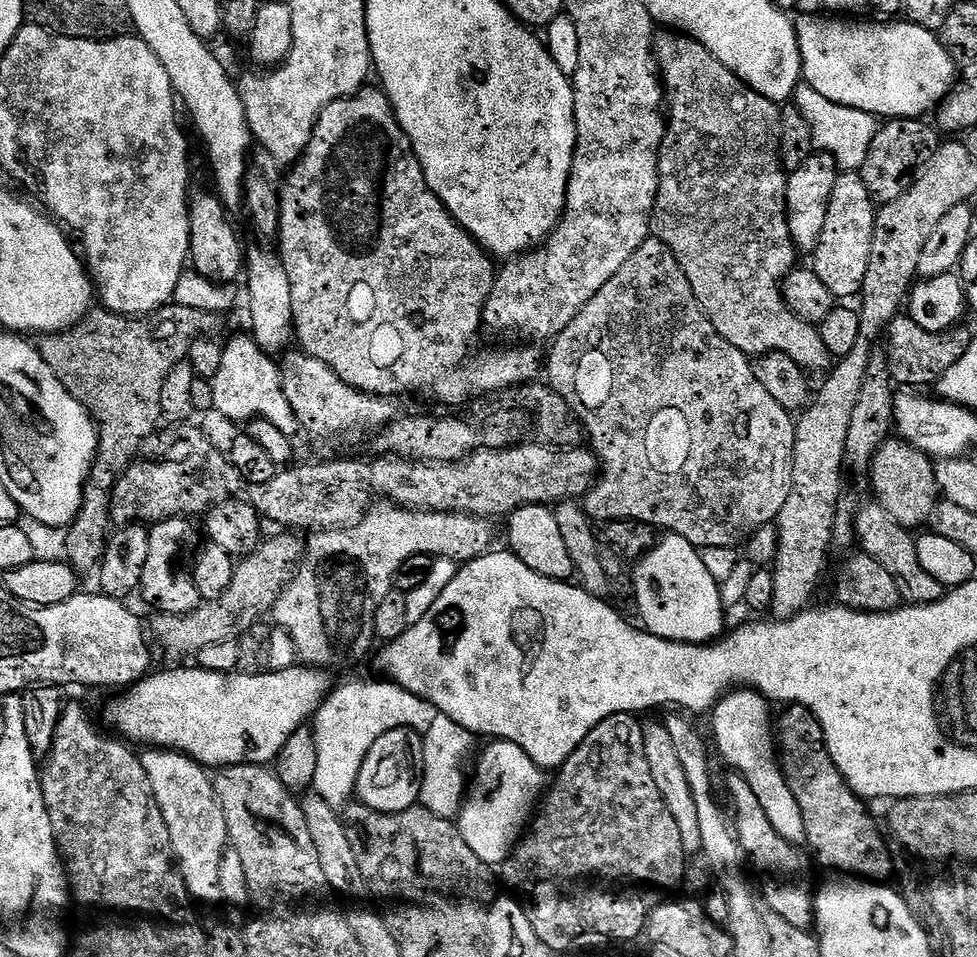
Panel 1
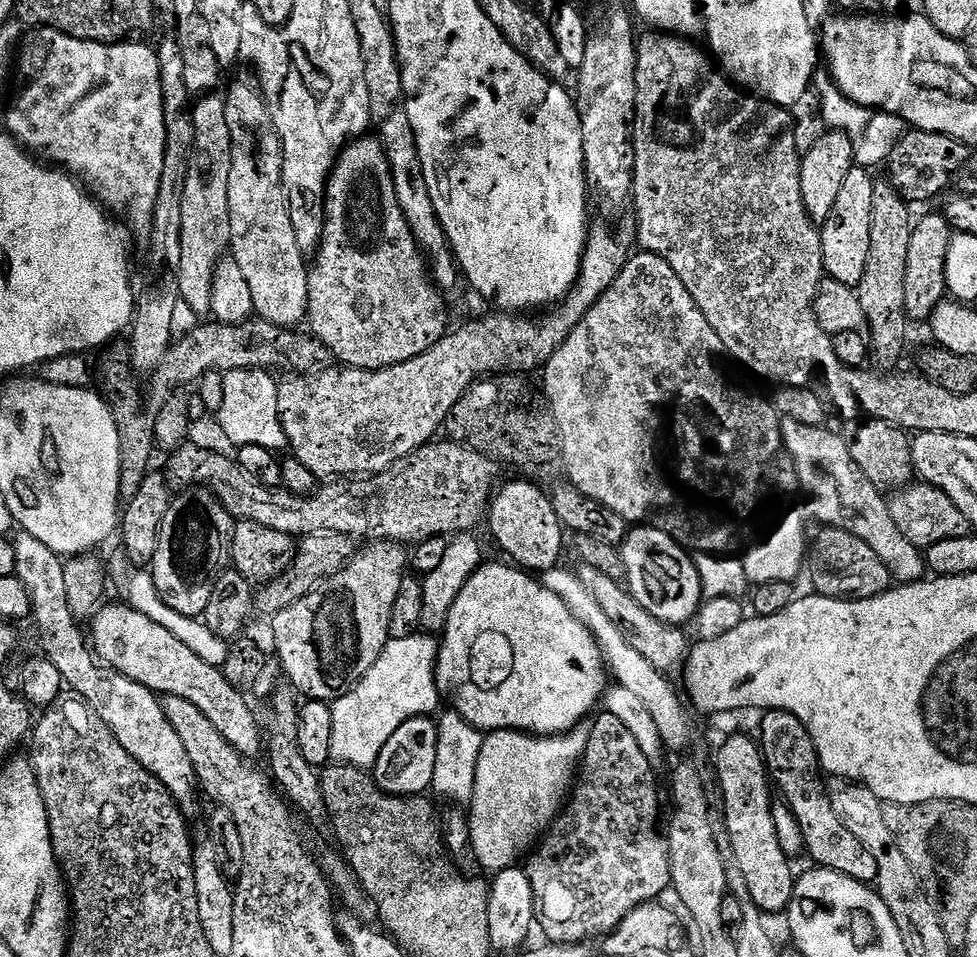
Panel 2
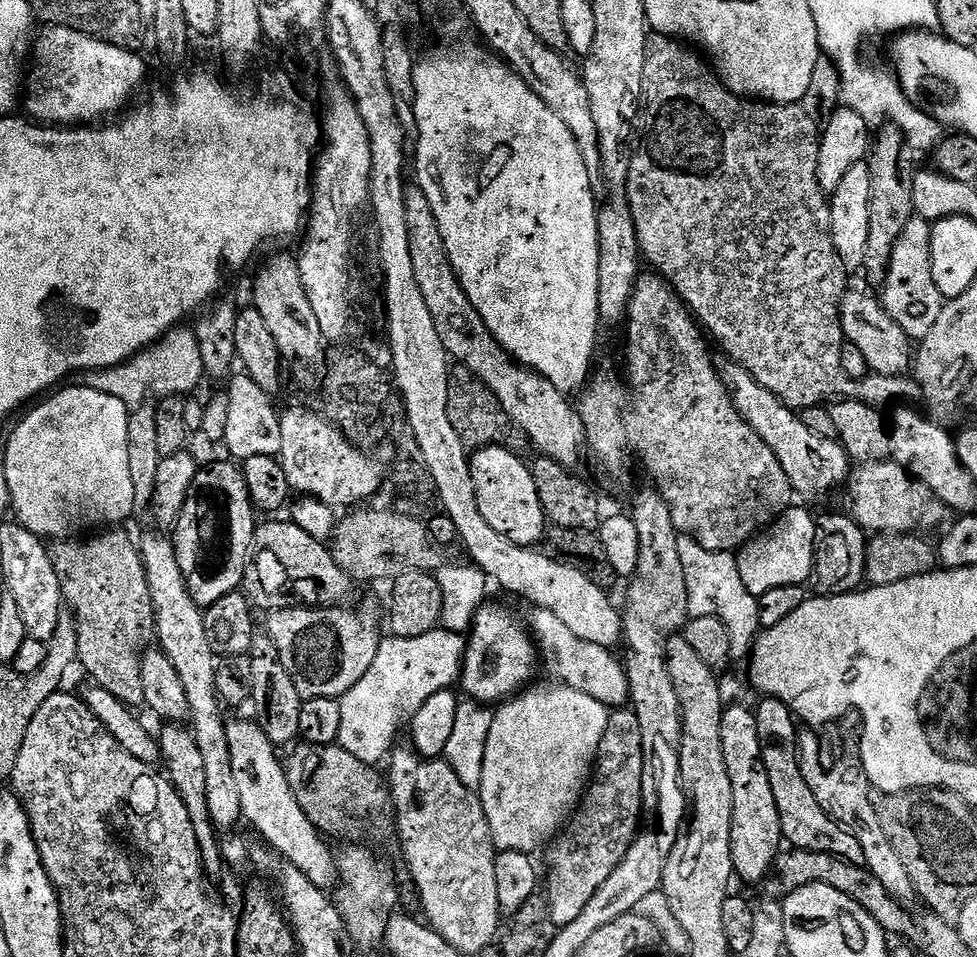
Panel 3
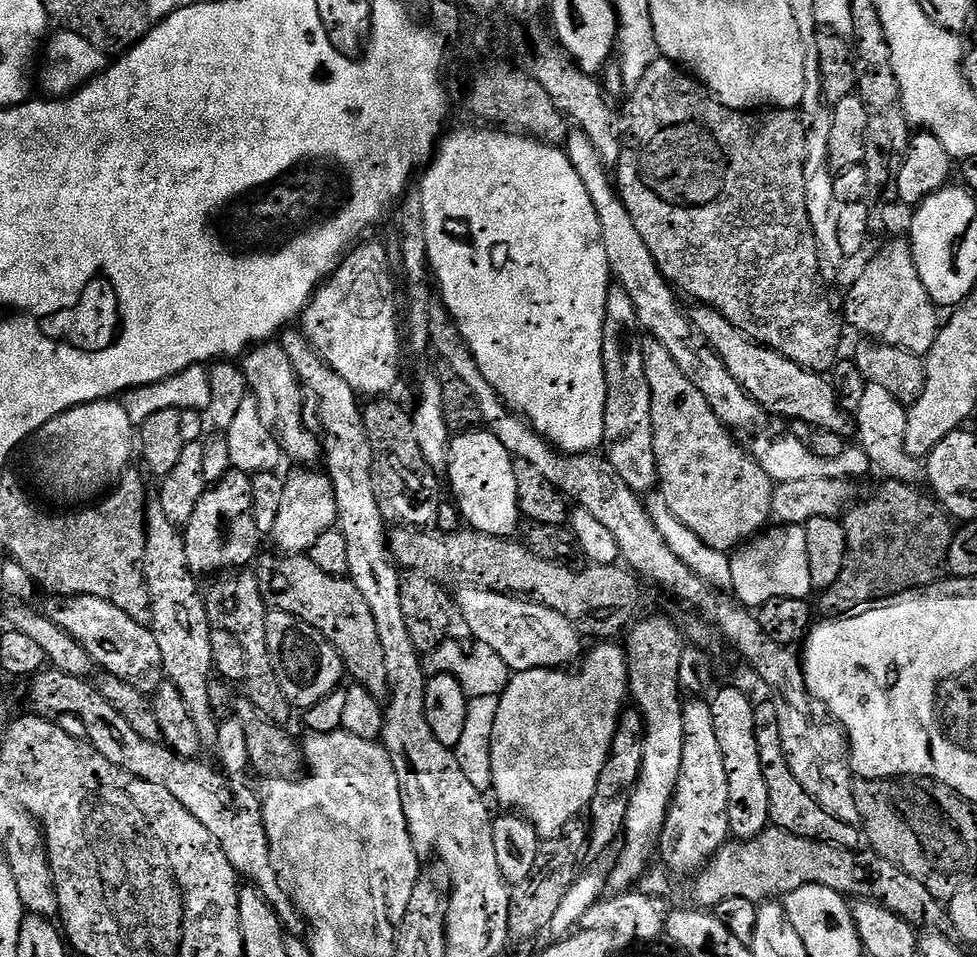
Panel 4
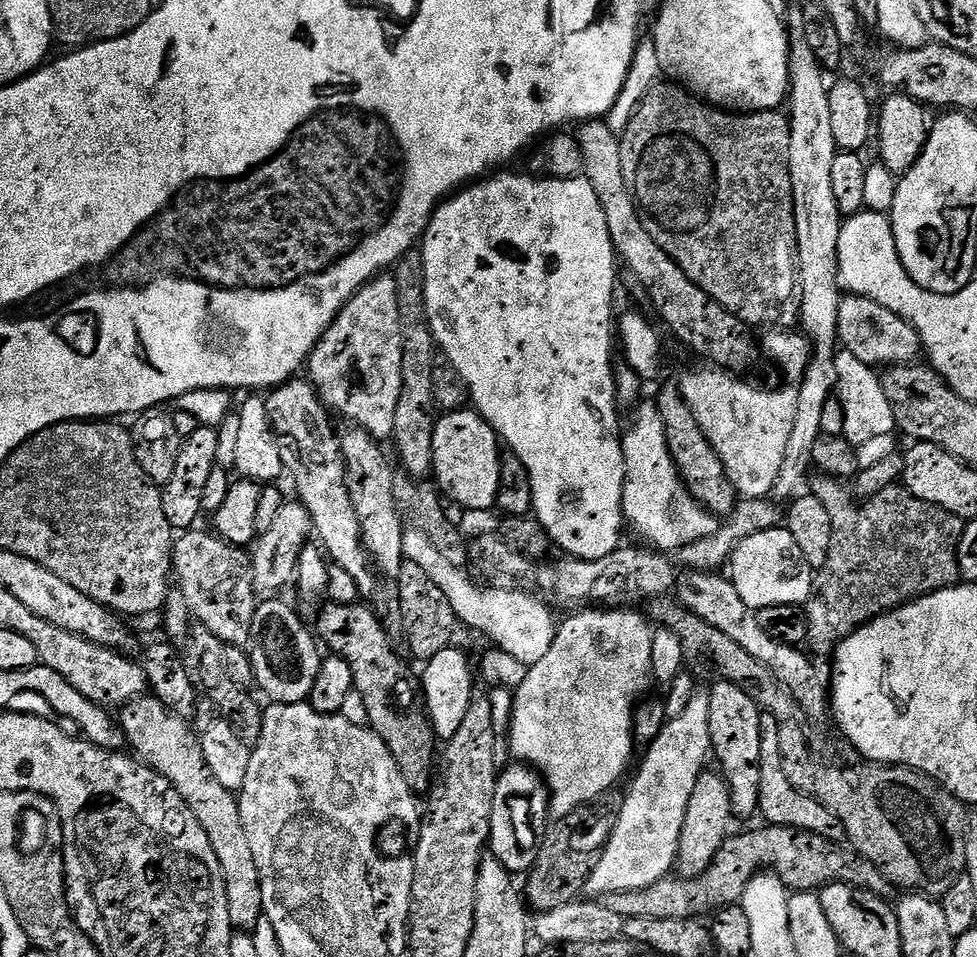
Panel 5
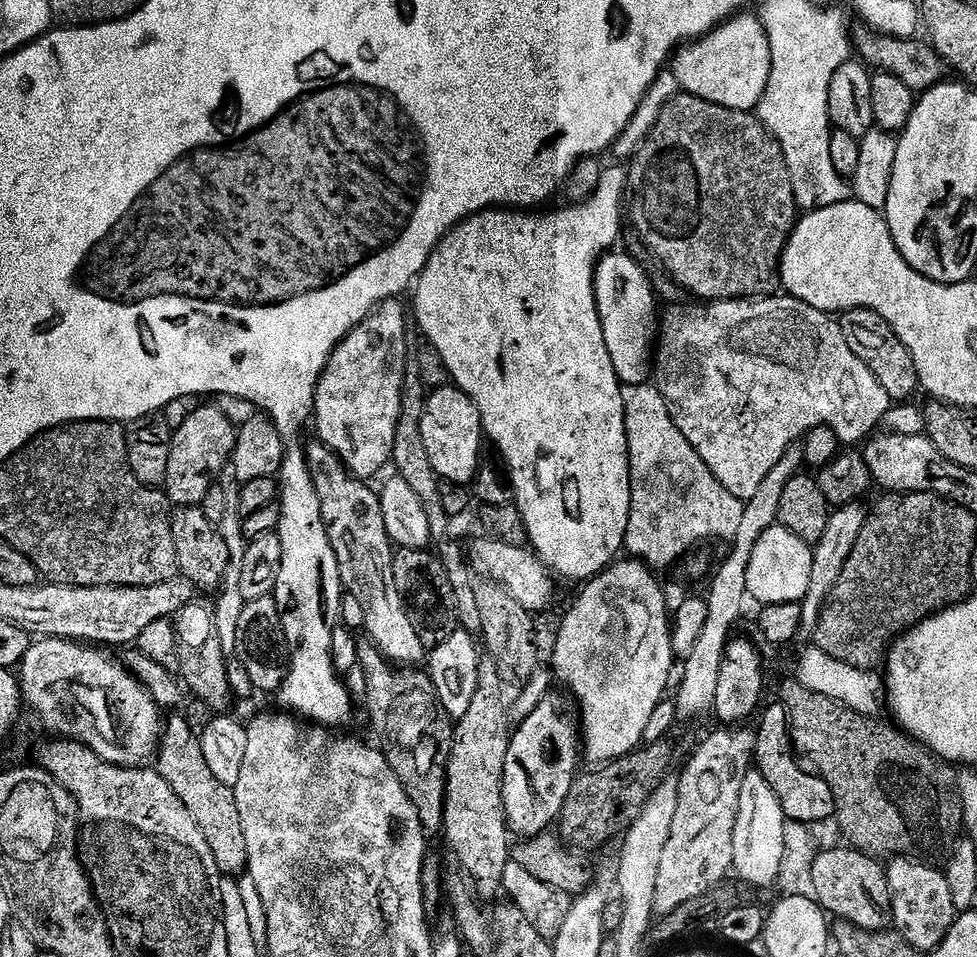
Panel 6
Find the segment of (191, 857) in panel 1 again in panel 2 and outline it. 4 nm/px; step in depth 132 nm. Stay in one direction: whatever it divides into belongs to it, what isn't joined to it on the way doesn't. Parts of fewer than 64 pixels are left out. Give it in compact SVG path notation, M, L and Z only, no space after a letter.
M22 532L19 537L13 539L13 546L16 554L16 566L14 573L24 586L26 586L29 600L29 609L32 620L36 622L39 632L42 634L41 651L45 659L52 661L57 666L58 672L62 674L65 685L79 698L84 699L91 709L110 727L118 742L125 747L130 754L146 771L154 774L158 782L172 795L174 801L184 813L185 817L192 818L196 812L196 792L198 793L198 781L193 763L190 762L189 754L186 753L186 746L174 731L174 726L166 719L165 711L160 704L161 699L155 692L133 679L126 678L115 668L109 667L96 656L95 651L88 645L84 631L78 628L78 622L69 609L66 599L66 576L63 559L48 546L39 542L33 535Z

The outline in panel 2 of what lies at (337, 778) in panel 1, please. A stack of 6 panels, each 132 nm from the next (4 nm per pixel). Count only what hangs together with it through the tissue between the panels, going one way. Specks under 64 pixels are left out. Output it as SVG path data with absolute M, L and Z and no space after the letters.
M417 634L410 638L389 639L382 650L378 662L370 666L370 670L362 679L356 681L347 692L336 697L332 704L334 718L334 742L332 755L341 764L353 764L355 768L375 769L378 754L382 754L382 746L390 742L390 734L415 716L432 716L435 708L442 704L442 697L436 688L436 653L438 640L432 634Z

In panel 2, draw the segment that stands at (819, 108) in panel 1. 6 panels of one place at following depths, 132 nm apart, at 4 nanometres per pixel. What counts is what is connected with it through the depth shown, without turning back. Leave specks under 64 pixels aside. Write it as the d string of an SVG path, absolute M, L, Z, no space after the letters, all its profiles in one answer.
M817 70L812 75L814 90L822 102L822 114L825 125L833 132L846 134L852 143L852 159L861 168L876 170L876 167L883 165L888 156L894 150L894 146L903 138L906 125L902 118L898 118L889 112L871 108L864 108L858 102L851 100L846 93L836 87L832 73L828 70Z

